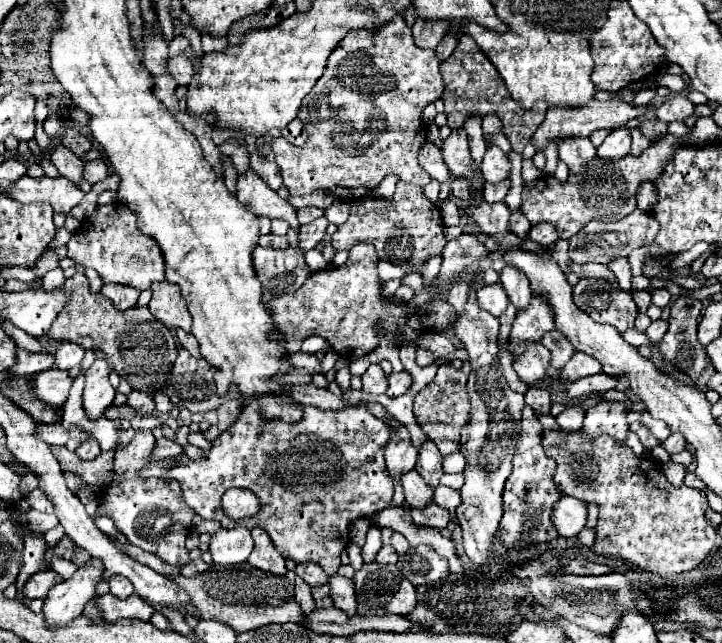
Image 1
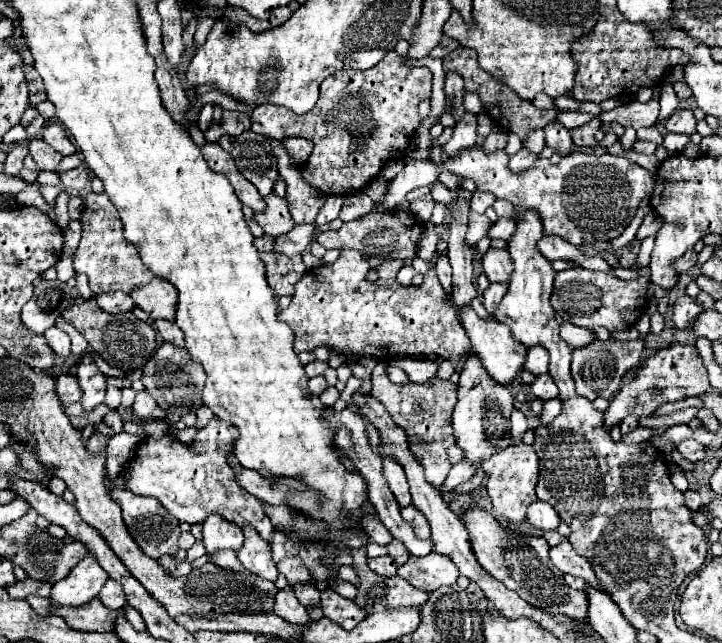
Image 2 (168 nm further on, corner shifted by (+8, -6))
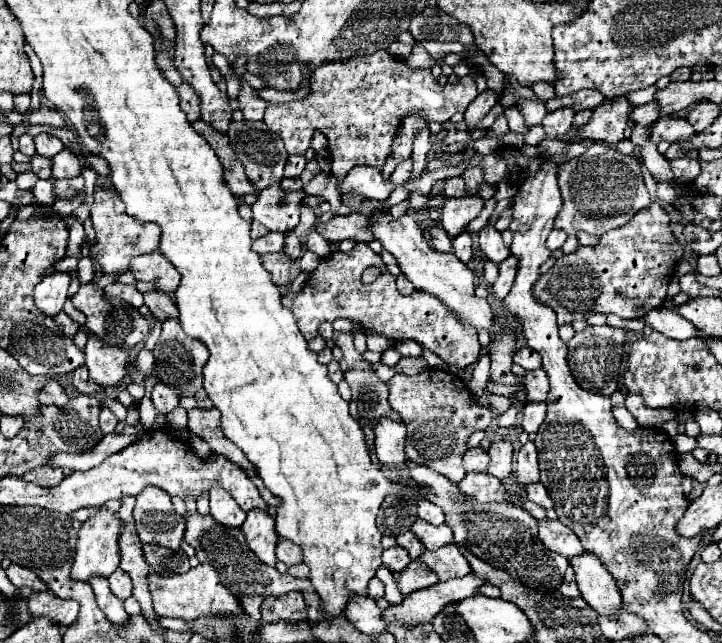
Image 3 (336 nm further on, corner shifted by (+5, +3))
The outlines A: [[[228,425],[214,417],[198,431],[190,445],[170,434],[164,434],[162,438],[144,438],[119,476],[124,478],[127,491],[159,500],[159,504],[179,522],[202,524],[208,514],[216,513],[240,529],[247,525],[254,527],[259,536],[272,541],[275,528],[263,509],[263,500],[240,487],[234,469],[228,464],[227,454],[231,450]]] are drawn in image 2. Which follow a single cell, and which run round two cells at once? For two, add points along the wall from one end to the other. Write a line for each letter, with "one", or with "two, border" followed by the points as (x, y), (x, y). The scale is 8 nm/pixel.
A: one

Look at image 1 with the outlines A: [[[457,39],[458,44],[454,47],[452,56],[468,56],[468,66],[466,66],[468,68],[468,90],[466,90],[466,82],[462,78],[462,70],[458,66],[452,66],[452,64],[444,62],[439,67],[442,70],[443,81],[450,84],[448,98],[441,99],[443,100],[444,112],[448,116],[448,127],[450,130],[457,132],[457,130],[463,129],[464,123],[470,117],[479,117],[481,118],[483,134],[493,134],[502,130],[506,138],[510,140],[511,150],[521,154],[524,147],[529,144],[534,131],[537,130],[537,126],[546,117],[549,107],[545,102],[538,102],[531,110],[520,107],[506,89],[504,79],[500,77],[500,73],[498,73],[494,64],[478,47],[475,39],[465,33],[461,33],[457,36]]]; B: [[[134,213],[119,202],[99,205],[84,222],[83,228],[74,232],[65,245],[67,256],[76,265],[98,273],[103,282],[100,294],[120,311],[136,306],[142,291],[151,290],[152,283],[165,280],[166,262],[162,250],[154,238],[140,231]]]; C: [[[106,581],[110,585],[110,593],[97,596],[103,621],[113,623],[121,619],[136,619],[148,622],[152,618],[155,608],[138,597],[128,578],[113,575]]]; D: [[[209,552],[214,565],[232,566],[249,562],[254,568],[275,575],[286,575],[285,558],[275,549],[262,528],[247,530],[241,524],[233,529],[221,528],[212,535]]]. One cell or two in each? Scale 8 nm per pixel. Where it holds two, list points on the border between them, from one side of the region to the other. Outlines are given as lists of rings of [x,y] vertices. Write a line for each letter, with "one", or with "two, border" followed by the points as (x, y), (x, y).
A: two, border (481, 119), (489, 113), (494, 113), (499, 117), (502, 129)
B: two, border (103, 284), (110, 282), (124, 283), (140, 292)
C: two, border (110, 593), (121, 598), (135, 593)
D: two, border (251, 531), (250, 535), (253, 546), (247, 556), (247, 560)

